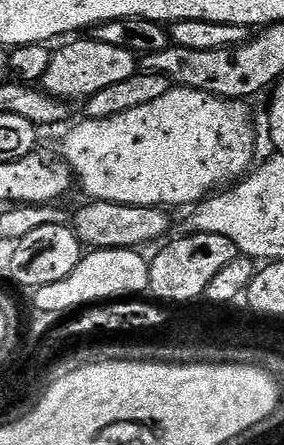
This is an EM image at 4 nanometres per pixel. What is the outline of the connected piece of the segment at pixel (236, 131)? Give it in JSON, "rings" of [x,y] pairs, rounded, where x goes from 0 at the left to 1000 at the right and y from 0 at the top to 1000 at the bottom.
{"rings":[[[606,193],[577,220],[549,220],[549,229],[521,229],[521,238],[479,238],[479,247],[408,256],[408,265],[278,267],[278,279],[222,310],[211,351],[261,389],[271,420],[289,420],[320,452],[373,449],[384,458],[588,472],[641,467],[651,458],[683,463],[757,427],[820,416],[884,384],[898,366],[894,279],[866,240],[863,231],[831,225],[782,225],[729,207]]]}

